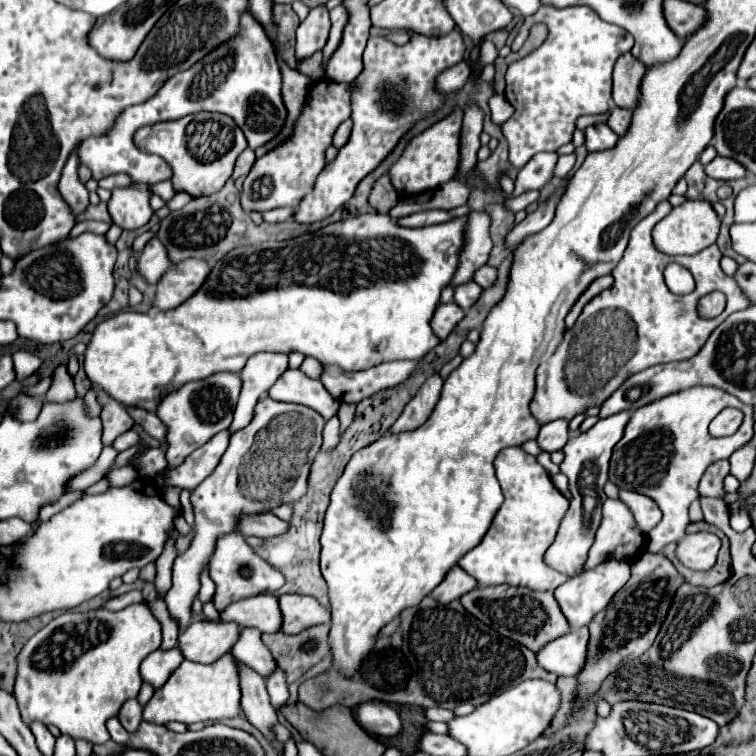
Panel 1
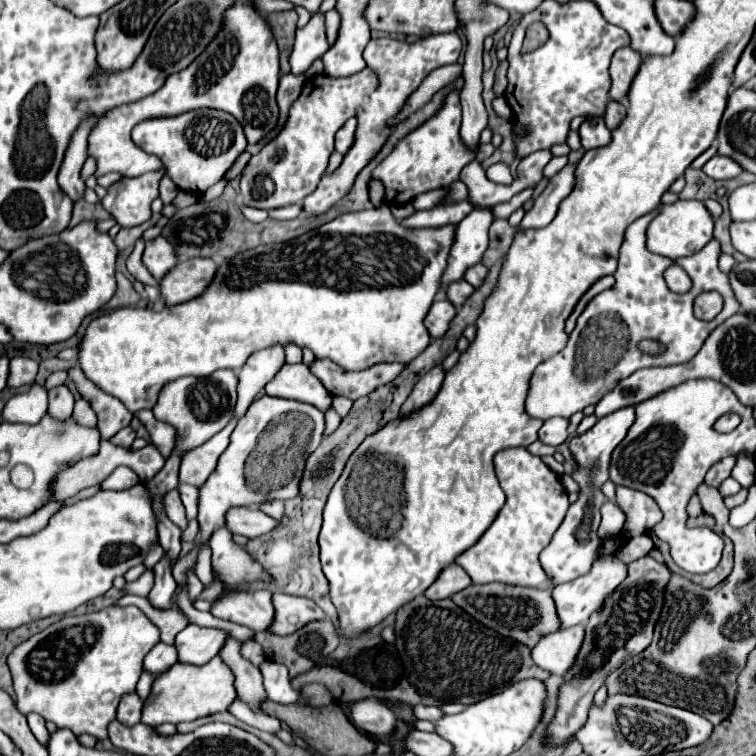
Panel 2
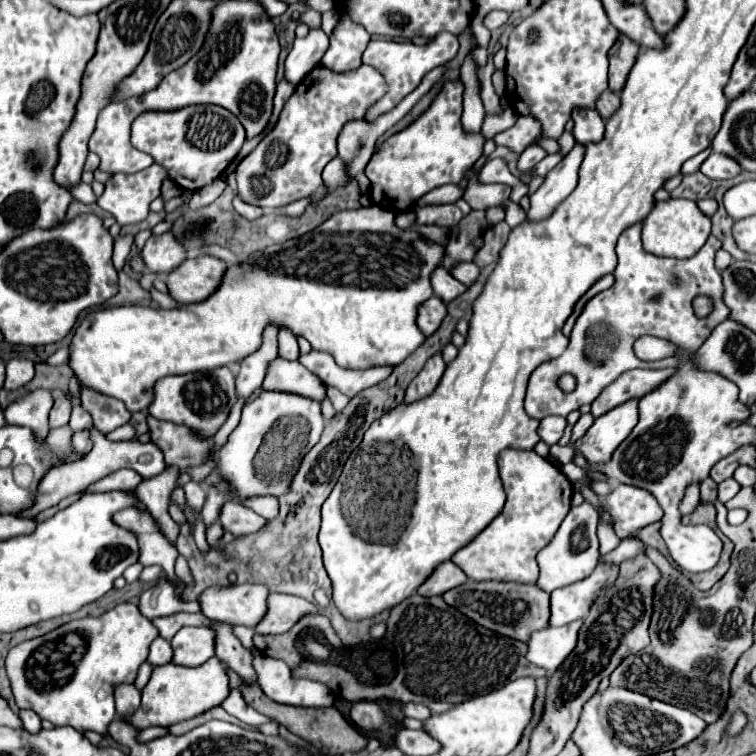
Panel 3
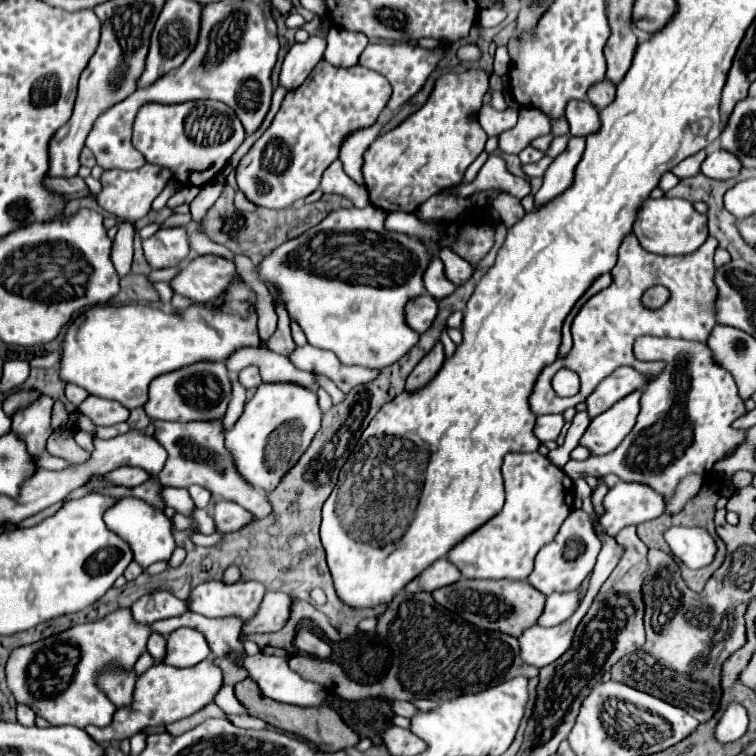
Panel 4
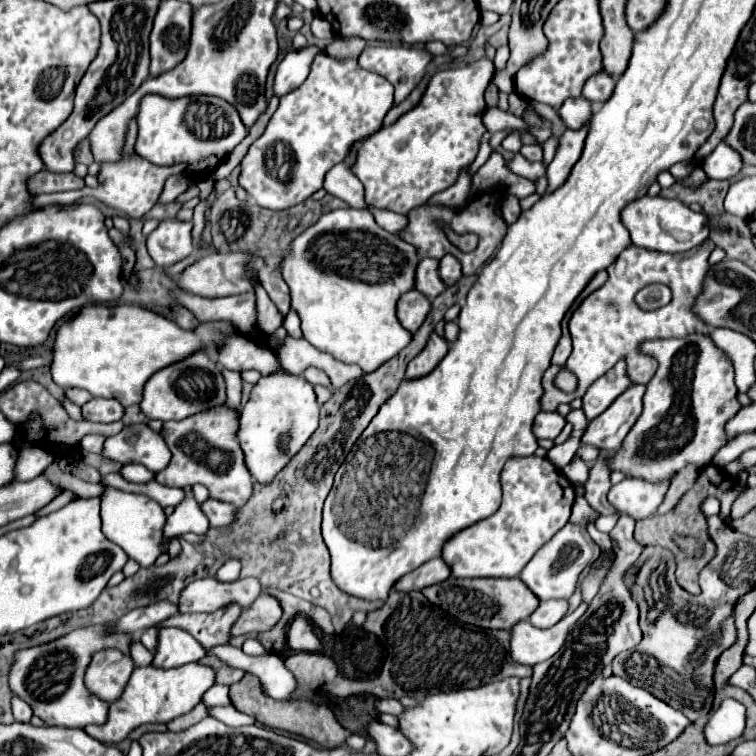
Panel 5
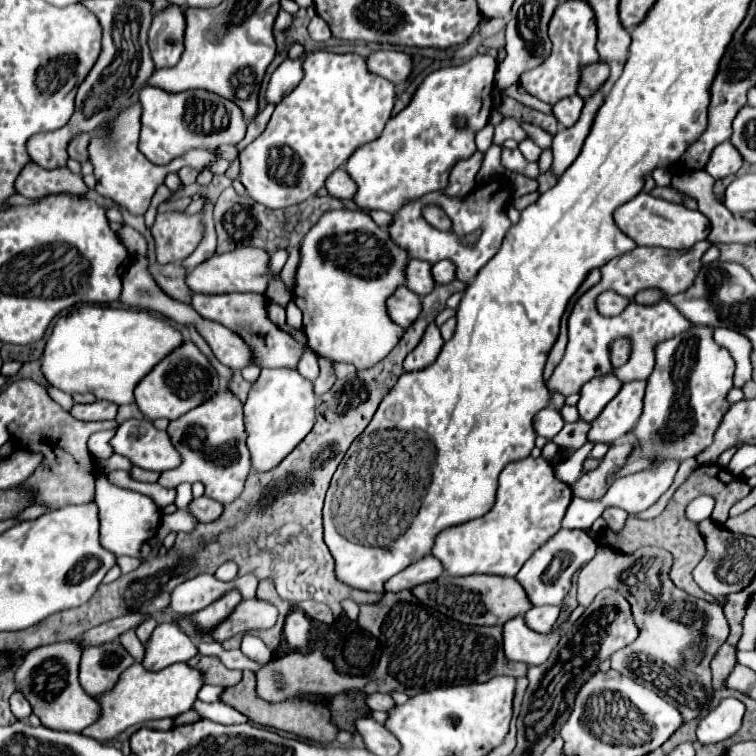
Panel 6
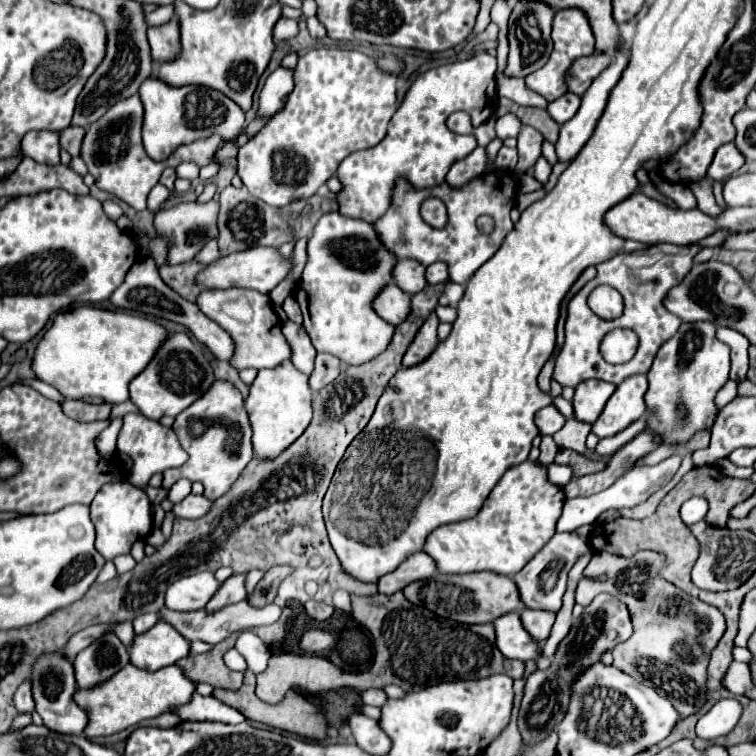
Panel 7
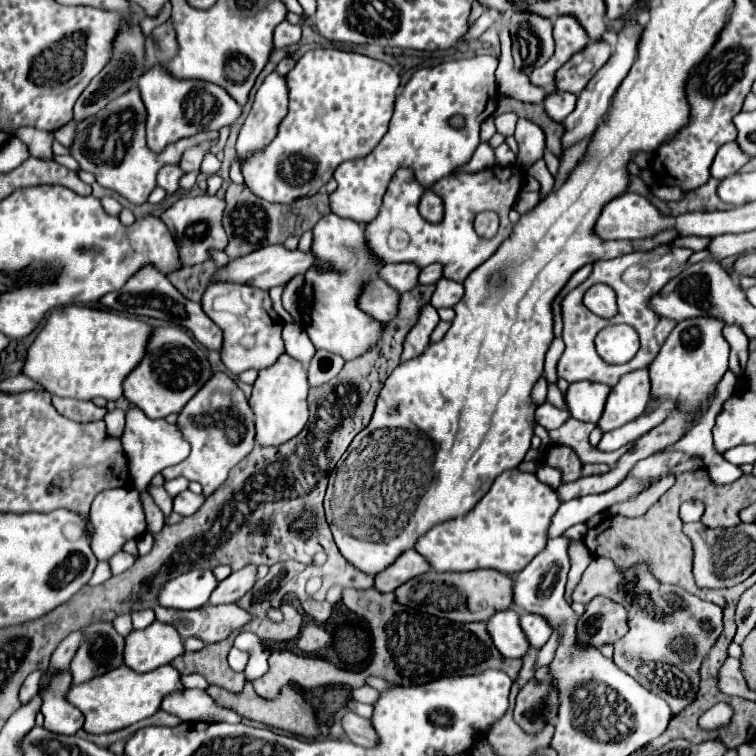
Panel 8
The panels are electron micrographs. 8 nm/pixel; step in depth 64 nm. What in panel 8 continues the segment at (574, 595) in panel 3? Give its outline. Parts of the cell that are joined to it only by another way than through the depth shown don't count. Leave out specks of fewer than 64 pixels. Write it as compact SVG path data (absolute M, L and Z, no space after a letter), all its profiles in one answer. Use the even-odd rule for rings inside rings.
M524 612L520 616L520 626L530 642L532 648L540 648L546 644L546 640L550 638L552 634L552 626L544 620L544 616L536 616L536 614L530 614L530 612Z

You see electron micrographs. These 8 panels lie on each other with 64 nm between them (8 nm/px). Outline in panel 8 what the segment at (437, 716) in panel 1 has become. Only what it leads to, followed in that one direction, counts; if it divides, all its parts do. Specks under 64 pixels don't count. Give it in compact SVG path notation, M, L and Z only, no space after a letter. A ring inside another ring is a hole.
M362 686L362 688L356 688L356 690L352 692L352 696L354 696L354 700L358 700L358 702L374 704L374 702L380 698L380 692L374 690L372 686Z

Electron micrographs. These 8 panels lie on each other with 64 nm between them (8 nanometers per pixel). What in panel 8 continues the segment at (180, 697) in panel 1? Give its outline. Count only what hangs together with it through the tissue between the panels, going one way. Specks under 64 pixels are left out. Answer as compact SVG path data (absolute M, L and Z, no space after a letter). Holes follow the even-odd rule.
M170 664L144 674L132 672L132 668L128 666L120 666L116 668L116 672L106 672L104 676L72 686L66 698L84 714L86 718L84 730L88 734L110 734L126 726L132 726L144 718L154 716L160 710L164 696L172 692L182 692L182 690L184 690L184 684L180 680L180 672Z

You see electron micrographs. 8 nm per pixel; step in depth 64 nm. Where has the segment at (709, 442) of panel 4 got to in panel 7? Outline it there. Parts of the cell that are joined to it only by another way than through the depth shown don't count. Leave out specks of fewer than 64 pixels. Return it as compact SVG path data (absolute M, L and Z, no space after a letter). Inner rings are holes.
M712 322L682 324L676 336L666 340L648 372L648 392L644 396L648 416L646 432L660 438L660 444L684 444L696 432L710 430L718 406L714 402L718 390L730 380L730 348L716 338Z

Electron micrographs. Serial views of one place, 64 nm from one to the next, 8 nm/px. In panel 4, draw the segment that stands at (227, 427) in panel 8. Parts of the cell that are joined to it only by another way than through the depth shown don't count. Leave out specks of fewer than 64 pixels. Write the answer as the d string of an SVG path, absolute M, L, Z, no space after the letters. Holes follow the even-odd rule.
M154 420L154 438L164 446L168 452L168 460L158 474L160 482L166 486L178 486L178 488L188 488L192 484L204 486L206 490L212 492L212 496L232 500L240 504L242 508L250 510L254 516L264 518L268 512L272 512L272 504L268 504L268 498L262 490L248 486L238 472L234 470L230 454L224 450L224 430L220 422L162 422ZM184 432L184 436L182 436ZM184 442L184 444L182 444Z

